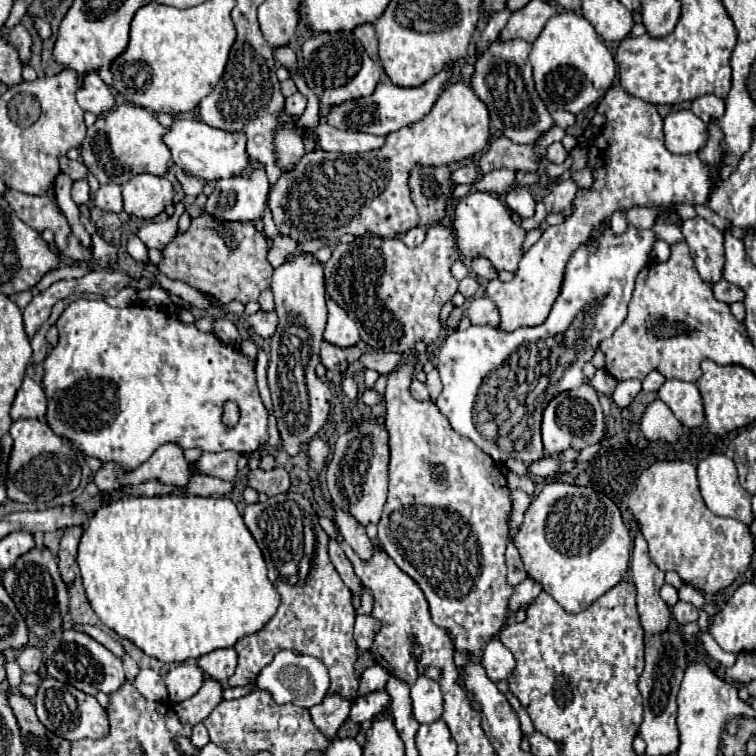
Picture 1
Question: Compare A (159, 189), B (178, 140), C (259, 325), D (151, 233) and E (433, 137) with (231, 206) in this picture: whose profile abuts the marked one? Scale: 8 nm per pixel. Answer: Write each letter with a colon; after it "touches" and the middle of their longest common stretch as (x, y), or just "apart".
A: apart
B: touches (234, 176)
C: apart
D: apart
E: touches (267, 197)

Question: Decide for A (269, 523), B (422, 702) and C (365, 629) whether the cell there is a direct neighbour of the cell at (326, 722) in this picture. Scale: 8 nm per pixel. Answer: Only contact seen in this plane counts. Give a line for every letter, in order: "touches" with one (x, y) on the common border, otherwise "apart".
A: touches (340, 696)
B: apart
C: apart

